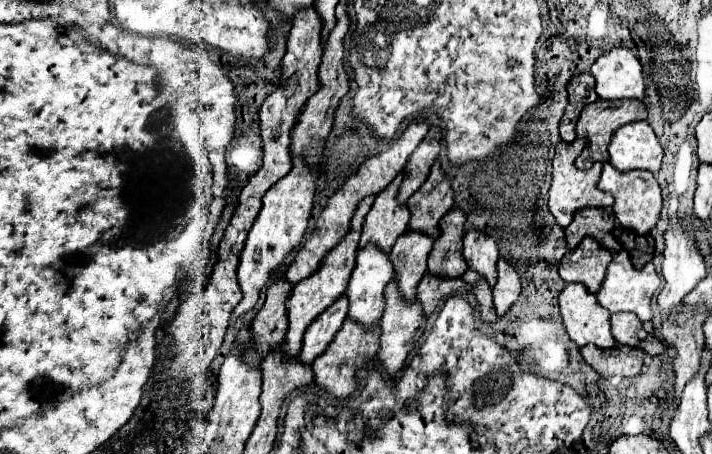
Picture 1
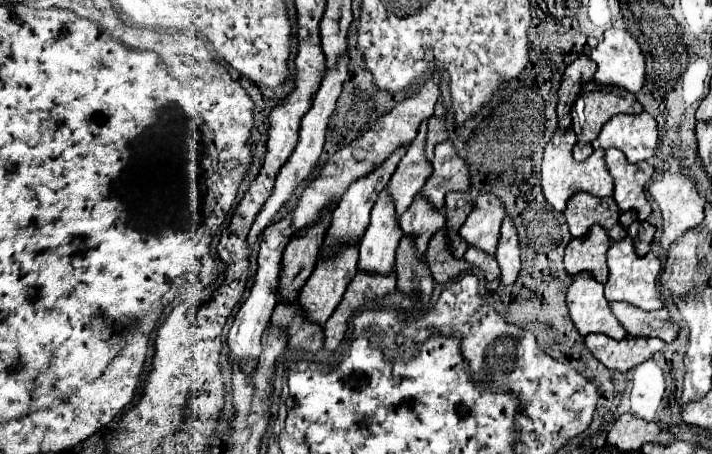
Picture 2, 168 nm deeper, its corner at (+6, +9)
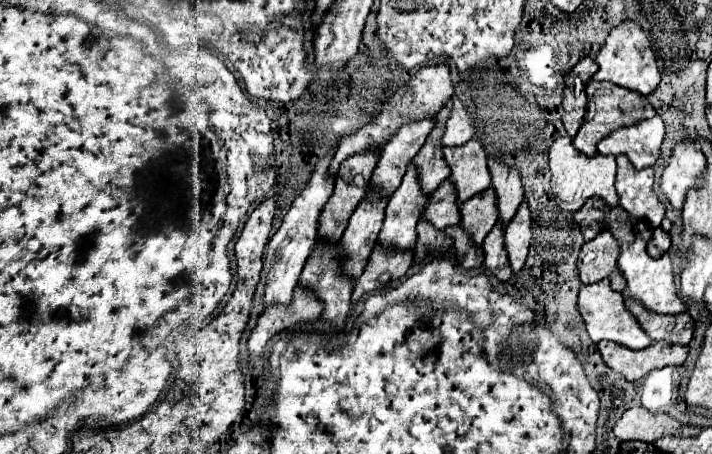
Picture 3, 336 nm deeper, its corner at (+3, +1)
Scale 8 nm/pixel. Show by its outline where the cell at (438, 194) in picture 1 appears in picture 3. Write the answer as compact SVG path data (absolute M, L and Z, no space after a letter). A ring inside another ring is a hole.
M468 141L462 147L444 147L444 159L452 171L448 181L456 189L458 203L490 187L486 153L478 141Z

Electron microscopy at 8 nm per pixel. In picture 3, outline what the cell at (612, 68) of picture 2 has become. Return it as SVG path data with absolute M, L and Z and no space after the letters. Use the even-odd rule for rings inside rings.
M624 21L610 31L604 47L600 49L600 53L596 57L596 63L600 67L598 73L594 75L596 81L612 81L612 83L626 87L630 91L636 91L640 95L652 93L660 81L660 71L658 71L656 57L650 49L650 41L646 39L646 35L640 31L638 23L634 23L634 21Z

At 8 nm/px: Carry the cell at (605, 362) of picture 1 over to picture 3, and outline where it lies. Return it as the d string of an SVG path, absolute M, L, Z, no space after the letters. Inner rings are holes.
M602 341L598 343L598 351L604 363L610 369L624 375L628 381L638 381L652 369L662 369L666 365L682 365L688 355L688 347L684 345L660 343L660 341L640 351L622 347L612 341Z

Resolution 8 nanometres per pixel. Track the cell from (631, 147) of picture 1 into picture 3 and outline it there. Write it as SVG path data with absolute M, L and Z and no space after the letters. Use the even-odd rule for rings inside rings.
M656 115L632 127L622 127L598 143L602 155L626 155L636 169L652 167L660 157L664 123Z

